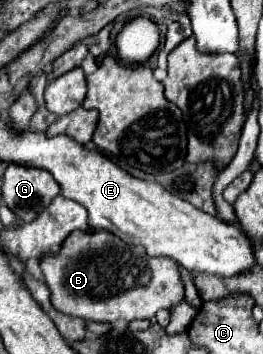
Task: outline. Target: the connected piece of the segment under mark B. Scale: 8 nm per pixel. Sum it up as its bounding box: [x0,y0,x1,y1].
[40,230,184,322]

